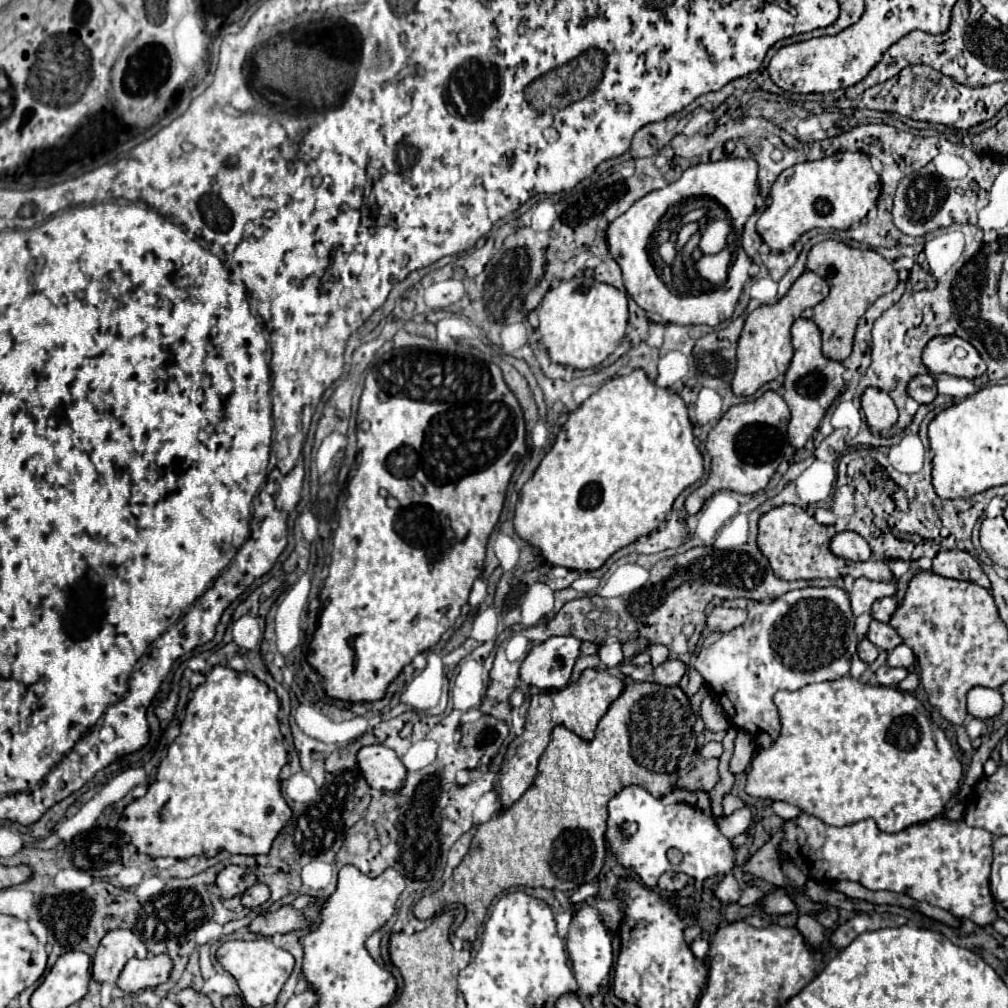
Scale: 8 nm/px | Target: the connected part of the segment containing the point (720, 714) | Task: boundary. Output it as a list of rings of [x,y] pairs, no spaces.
[[[705,696],[703,704],[701,704],[701,716],[705,720],[705,728],[719,732],[719,730],[727,730],[731,724],[721,708],[721,704],[713,698],[713,696]]]

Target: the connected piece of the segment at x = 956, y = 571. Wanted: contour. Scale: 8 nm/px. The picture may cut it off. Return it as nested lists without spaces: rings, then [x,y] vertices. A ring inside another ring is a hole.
[[[947,550],[939,552],[933,558],[933,572],[945,578],[955,578],[955,580],[971,580],[987,590],[991,590],[991,582],[979,562],[963,550]]]

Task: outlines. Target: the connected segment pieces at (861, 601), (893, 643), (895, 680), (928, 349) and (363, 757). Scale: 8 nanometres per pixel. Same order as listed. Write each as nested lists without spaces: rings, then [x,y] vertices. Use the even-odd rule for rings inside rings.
[[[857,578],[853,582],[853,590],[849,592],[853,616],[871,612],[873,602],[877,602],[879,598],[885,598],[885,596],[893,596],[895,590],[897,590],[897,582],[885,584],[885,582],[873,582],[867,578]]]
[[[873,620],[871,626],[869,626],[869,632],[867,632],[867,638],[879,648],[879,650],[885,650],[885,652],[891,652],[893,648],[897,648],[903,640],[901,636],[889,626],[889,624],[883,624],[879,620]]]
[[[881,666],[877,672],[875,672],[875,680],[881,684],[881,686],[897,686],[903,678],[907,676],[907,670],[905,668],[891,668],[891,666]]]
[[[935,336],[923,350],[923,364],[931,374],[951,374],[975,380],[985,374],[987,364],[979,352],[959,336]]]
[[[383,744],[363,746],[357,752],[357,764],[367,784],[381,792],[399,790],[407,774],[401,758]]]

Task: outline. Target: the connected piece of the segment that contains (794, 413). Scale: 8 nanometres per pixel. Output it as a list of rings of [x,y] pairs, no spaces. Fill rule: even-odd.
[[[797,318],[793,322],[791,328],[791,344],[793,344],[793,360],[789,364],[789,370],[785,374],[785,402],[791,410],[791,420],[789,420],[789,442],[795,448],[803,448],[805,442],[813,436],[813,432],[817,430],[821,418],[825,416],[827,408],[831,406],[831,402],[843,392],[843,364],[829,360],[821,354],[821,332],[815,326],[813,320],[807,318]]]

